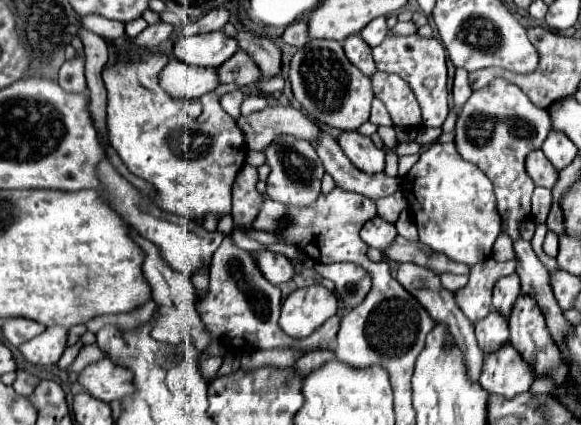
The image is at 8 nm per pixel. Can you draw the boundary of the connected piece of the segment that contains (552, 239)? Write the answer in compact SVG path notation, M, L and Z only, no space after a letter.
M548 231L548 233L546 233L546 239L544 239L544 251L546 251L546 255L556 257L556 251L558 251L558 235L556 235L554 231Z

